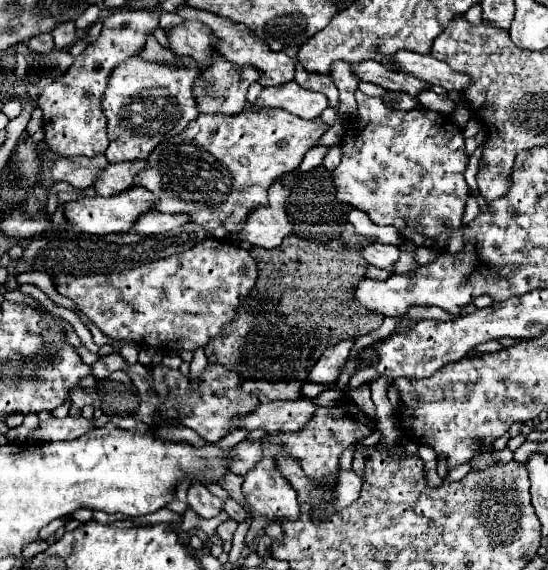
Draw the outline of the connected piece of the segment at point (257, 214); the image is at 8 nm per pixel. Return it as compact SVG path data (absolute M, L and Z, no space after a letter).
M273 184L269 188L269 204L257 206L247 214L241 232L233 236L253 246L261 248L277 248L285 236L291 234L291 222L285 214L285 202L289 198L289 190L281 184Z

